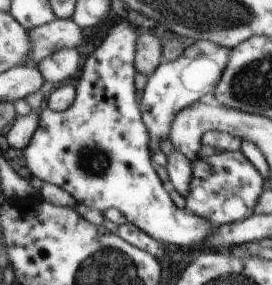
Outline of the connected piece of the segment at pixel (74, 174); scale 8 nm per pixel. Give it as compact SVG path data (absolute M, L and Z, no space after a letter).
M118 18L99 46L83 58L83 69L73 82L73 102L61 112L53 112L47 106L37 113L37 128L27 146L21 149L23 162L35 180L59 186L72 196L77 204L81 203L102 214L118 212L127 223L148 233L153 240L196 251L193 246L201 246L213 234L213 226L208 220L195 216L188 209L177 208L167 196L167 192L161 188L159 178L155 176L147 152L148 128L145 128L144 122L141 122L142 118L139 118L140 108L137 108L133 88L135 30L123 20L125 18Z

